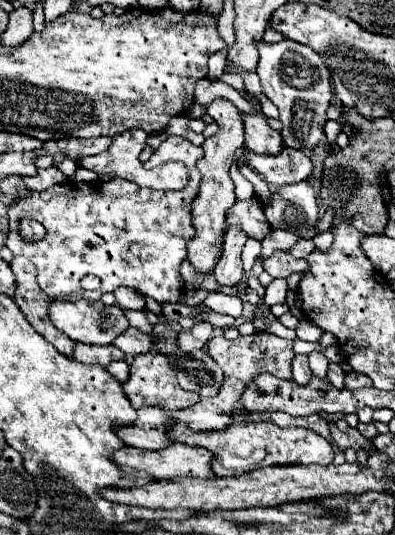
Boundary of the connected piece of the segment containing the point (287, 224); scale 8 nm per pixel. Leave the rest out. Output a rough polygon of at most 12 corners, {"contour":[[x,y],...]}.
{"contour":[[308,181],[280,187],[264,213],[272,227],[318,233]]}

